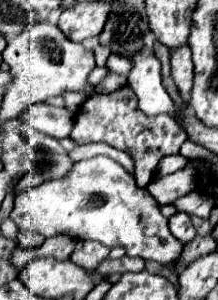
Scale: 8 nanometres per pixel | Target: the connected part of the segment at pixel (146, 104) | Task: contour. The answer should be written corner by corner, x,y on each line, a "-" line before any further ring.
146,47
134,53
130,61
132,61
132,69
128,73
128,85
136,93
140,101
140,109
146,115
168,113
172,117
172,109
176,107
162,87
160,61

